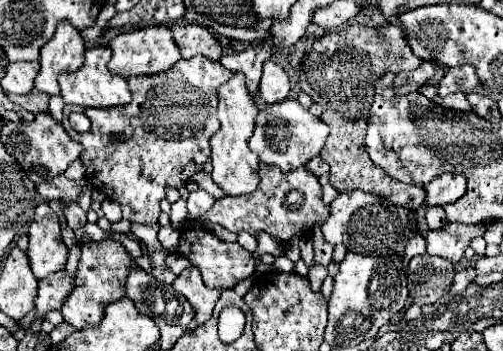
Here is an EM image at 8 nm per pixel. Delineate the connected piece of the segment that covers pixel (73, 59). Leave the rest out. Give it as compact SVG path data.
M62 21L54 37L40 49L40 63L42 69L36 75L34 87L50 97L58 95L58 75L74 73L84 63L84 41L80 37L80 31L74 29L70 23Z

